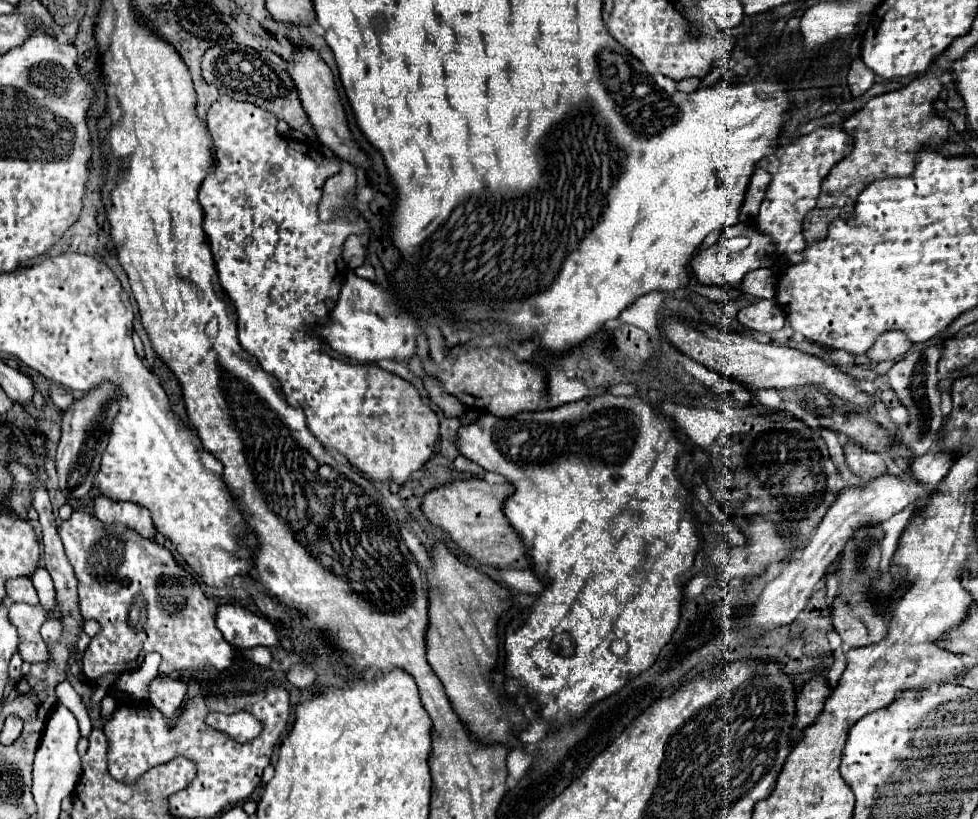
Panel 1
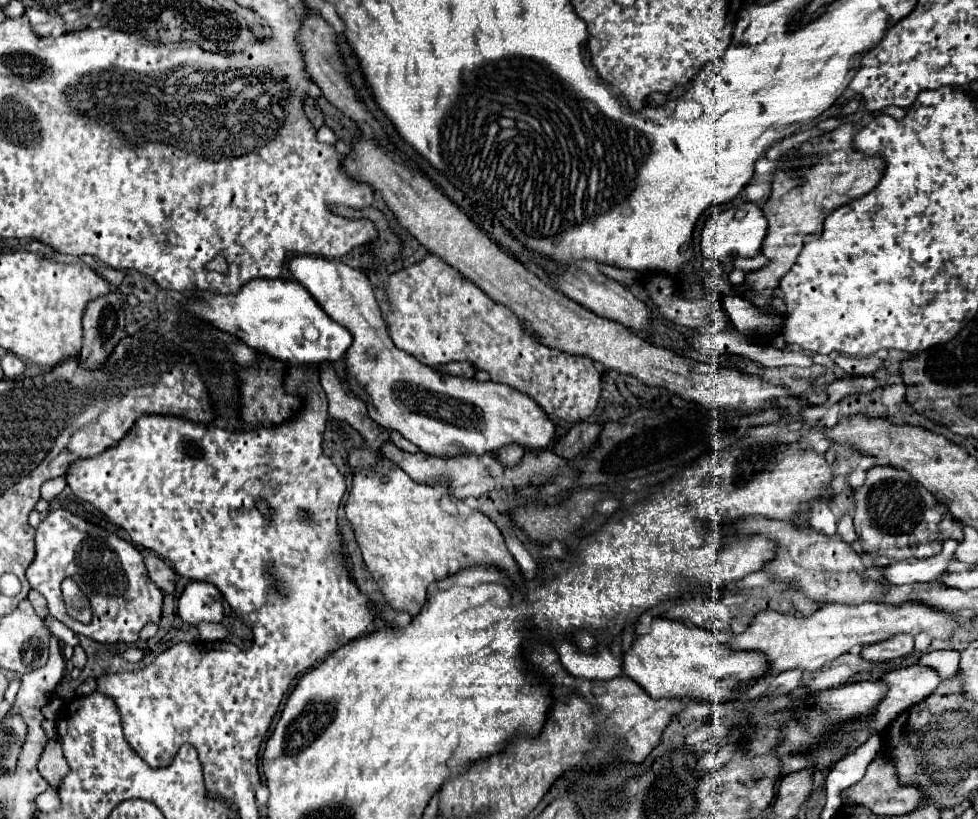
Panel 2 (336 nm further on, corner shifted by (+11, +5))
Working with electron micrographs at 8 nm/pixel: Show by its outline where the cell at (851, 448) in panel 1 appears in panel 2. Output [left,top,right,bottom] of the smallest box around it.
[854,467,962,559]

